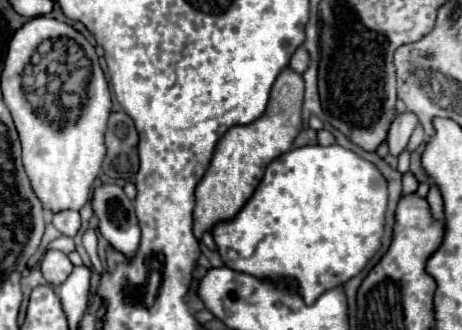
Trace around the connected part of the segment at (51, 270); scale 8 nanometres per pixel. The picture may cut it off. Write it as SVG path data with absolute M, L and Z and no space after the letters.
M48 250L44 254L42 264L40 264L40 270L42 270L46 282L52 284L52 286L60 286L70 276L72 268L74 266L68 260L68 256L64 252L60 252L60 250Z

